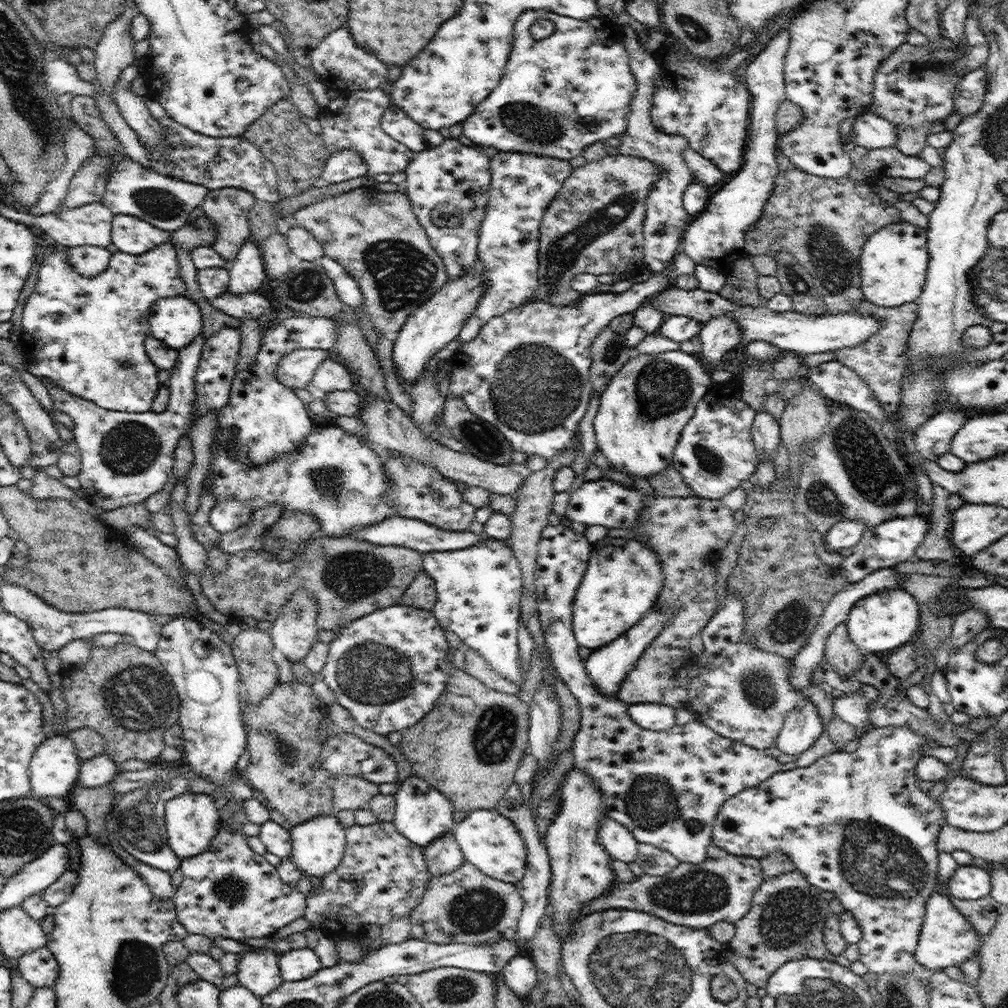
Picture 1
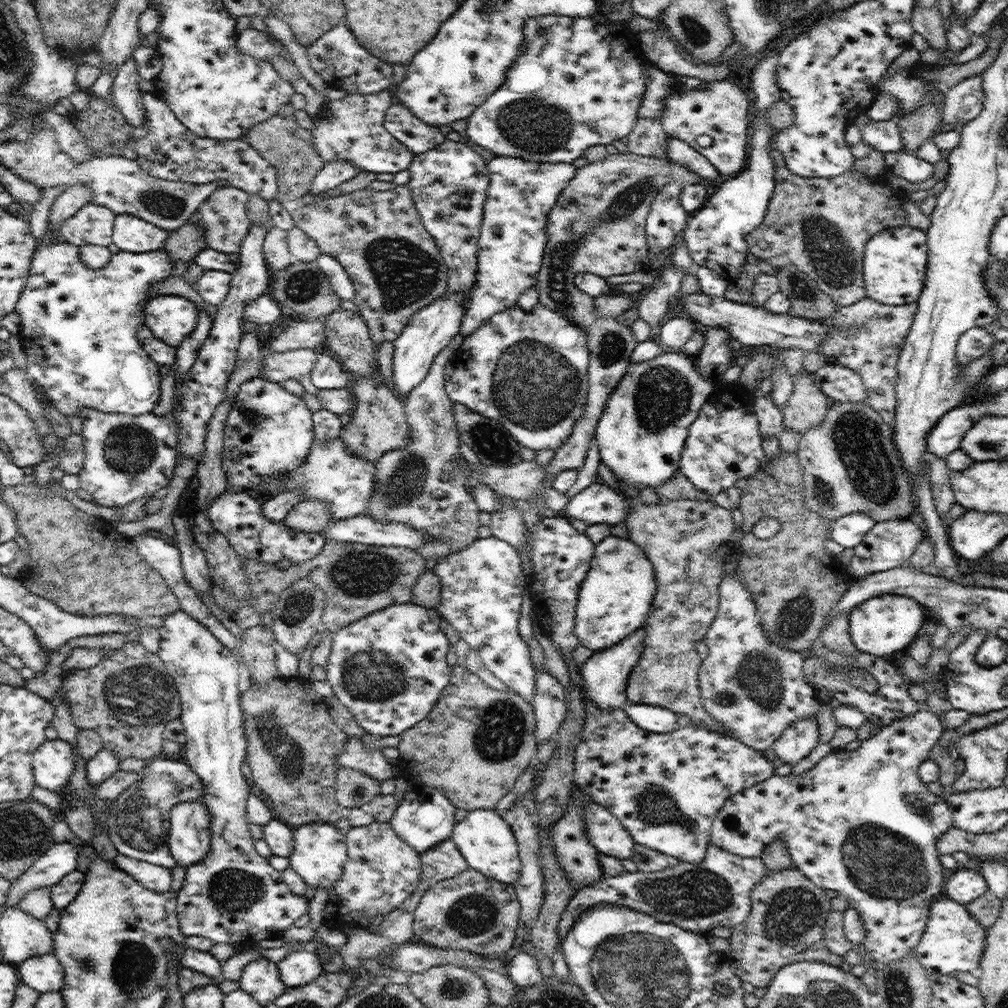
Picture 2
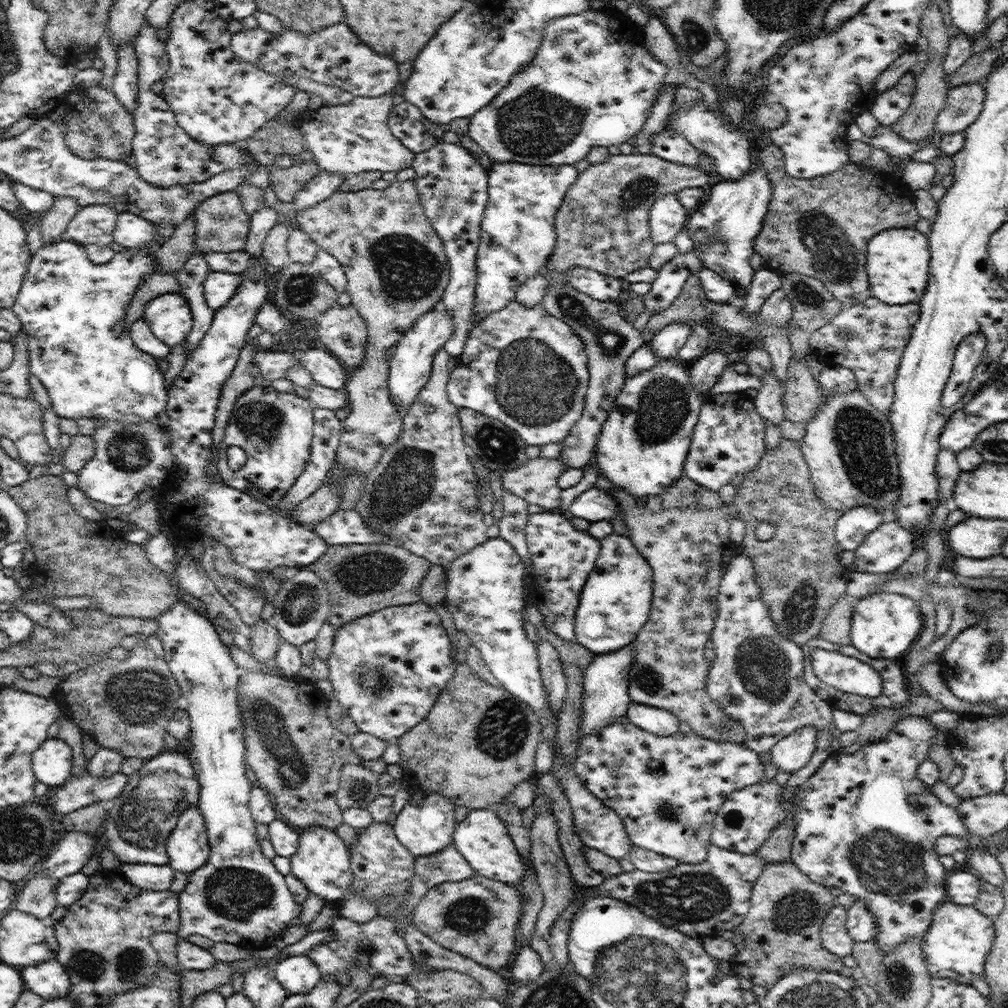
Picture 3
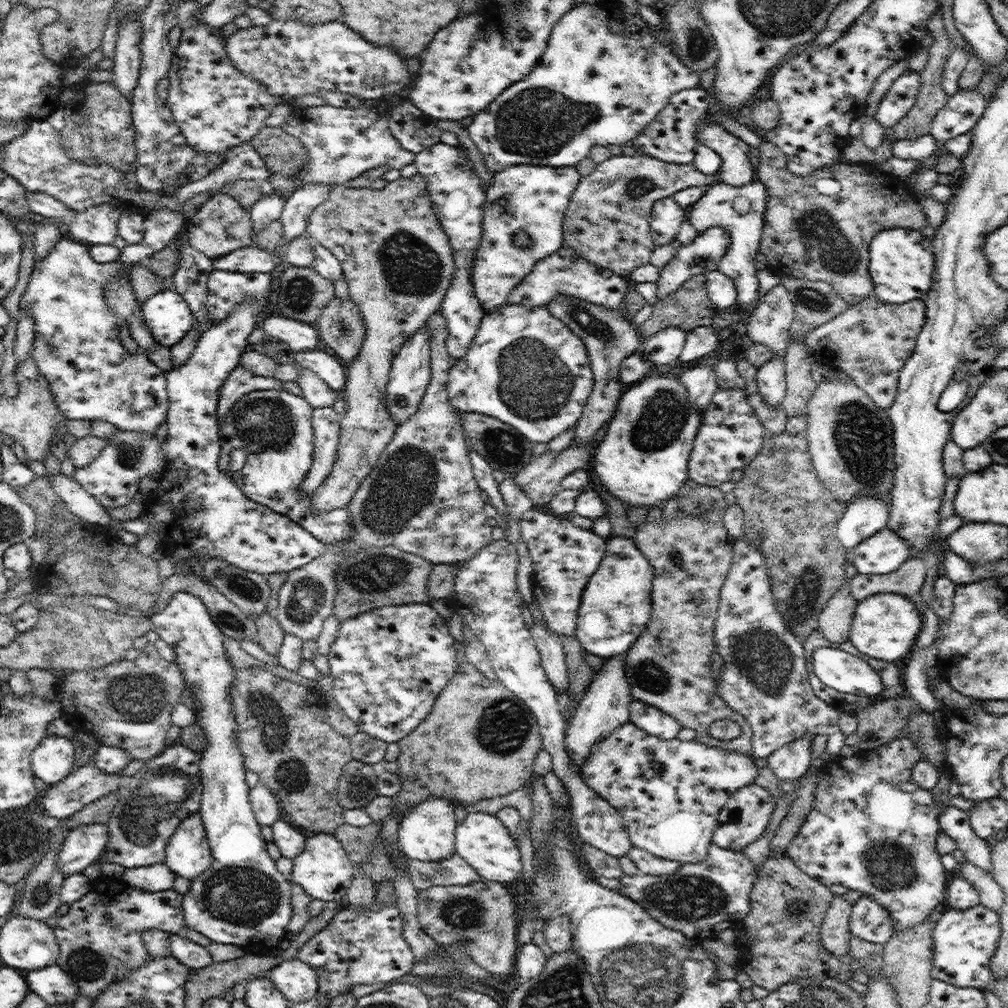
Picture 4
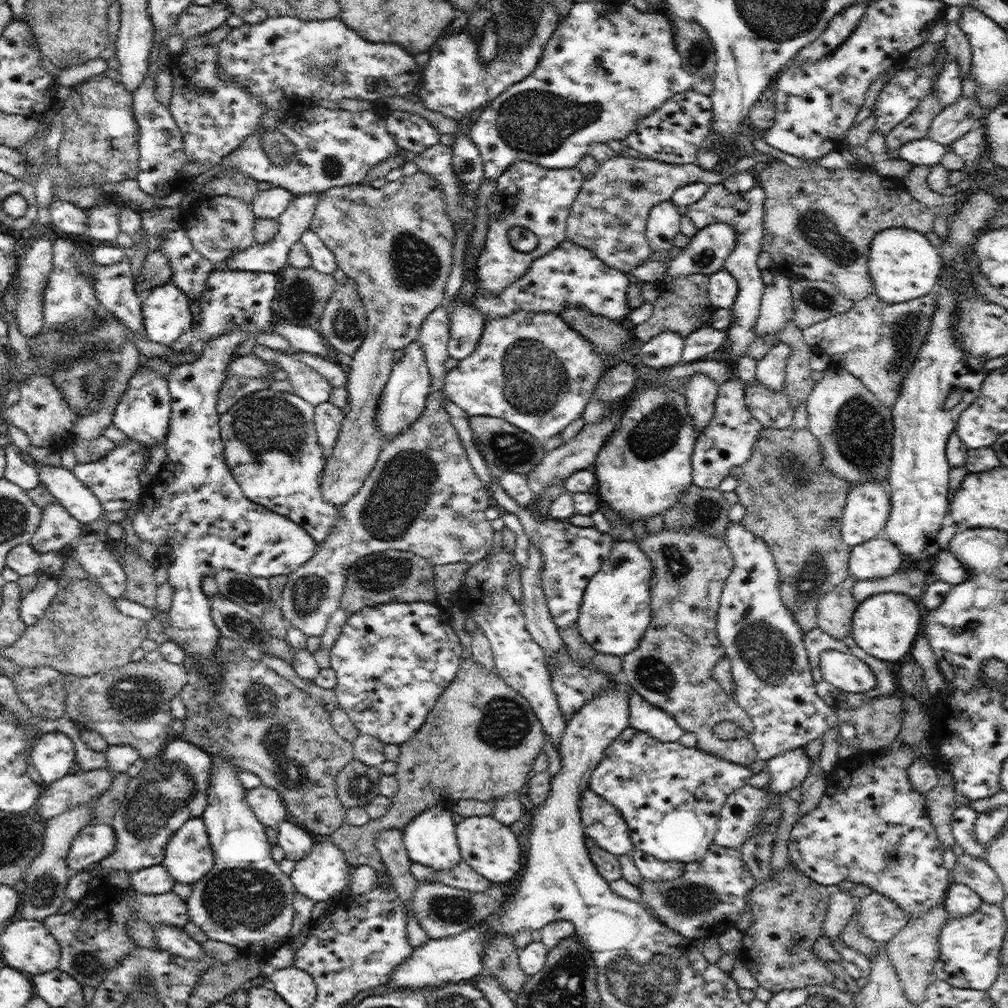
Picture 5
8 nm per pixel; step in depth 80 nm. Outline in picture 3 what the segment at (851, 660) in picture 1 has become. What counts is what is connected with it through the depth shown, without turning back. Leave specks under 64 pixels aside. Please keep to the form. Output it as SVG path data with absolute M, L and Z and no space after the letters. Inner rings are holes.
M844 594L834 604L822 621L819 635L834 645L851 644L850 631L853 614L853 599Z

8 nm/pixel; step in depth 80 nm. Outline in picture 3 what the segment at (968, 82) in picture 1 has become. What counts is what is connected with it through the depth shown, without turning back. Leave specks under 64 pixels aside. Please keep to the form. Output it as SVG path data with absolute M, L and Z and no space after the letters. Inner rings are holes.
M961 84L949 87L944 108L936 117L936 132L942 136L963 133L982 112L985 88L982 84Z

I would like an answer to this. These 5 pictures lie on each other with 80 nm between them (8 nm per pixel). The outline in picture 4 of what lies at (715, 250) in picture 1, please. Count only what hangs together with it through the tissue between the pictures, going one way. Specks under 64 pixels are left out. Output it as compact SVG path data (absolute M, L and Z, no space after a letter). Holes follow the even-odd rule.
M759 180L752 181L746 186L730 186L723 182L712 183L706 189L704 196L699 198L687 212L688 222L697 230L697 234L712 227L722 227L730 235L731 243L726 254L720 259L717 270L728 275L737 288L737 303L745 304L747 307L757 300L760 290L757 277L756 257L759 255L761 236L767 207L768 191ZM736 196L744 196L750 202L750 211L745 214L734 211L732 202Z

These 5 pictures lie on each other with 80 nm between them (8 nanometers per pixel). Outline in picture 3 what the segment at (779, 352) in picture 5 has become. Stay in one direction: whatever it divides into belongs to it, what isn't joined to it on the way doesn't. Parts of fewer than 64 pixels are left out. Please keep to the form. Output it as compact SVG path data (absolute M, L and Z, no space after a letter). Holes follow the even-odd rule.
M773 370L766 372L760 378L764 378L764 382L757 390L758 396L753 403L760 418L764 419L766 424L779 426L780 422L785 419L783 414L785 389L778 382Z

